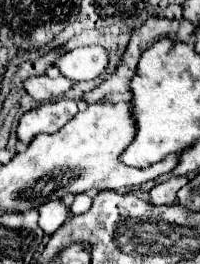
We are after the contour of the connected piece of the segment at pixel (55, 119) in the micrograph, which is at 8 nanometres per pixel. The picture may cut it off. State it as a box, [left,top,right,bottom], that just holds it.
[16,99,78,143]

